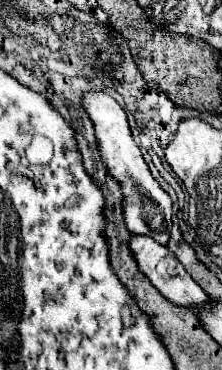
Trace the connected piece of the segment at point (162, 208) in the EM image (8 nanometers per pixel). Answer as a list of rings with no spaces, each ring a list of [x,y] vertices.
[[[87,92],[83,96],[83,108],[87,110],[89,118],[95,124],[95,136],[99,142],[101,158],[123,188],[123,210],[125,210],[125,224],[131,234],[135,236],[149,236],[155,242],[167,246],[169,244],[169,228],[173,226],[173,202],[169,194],[159,186],[159,182],[153,178],[139,146],[133,140],[131,126],[127,120],[127,112],[107,96],[105,92]]]

